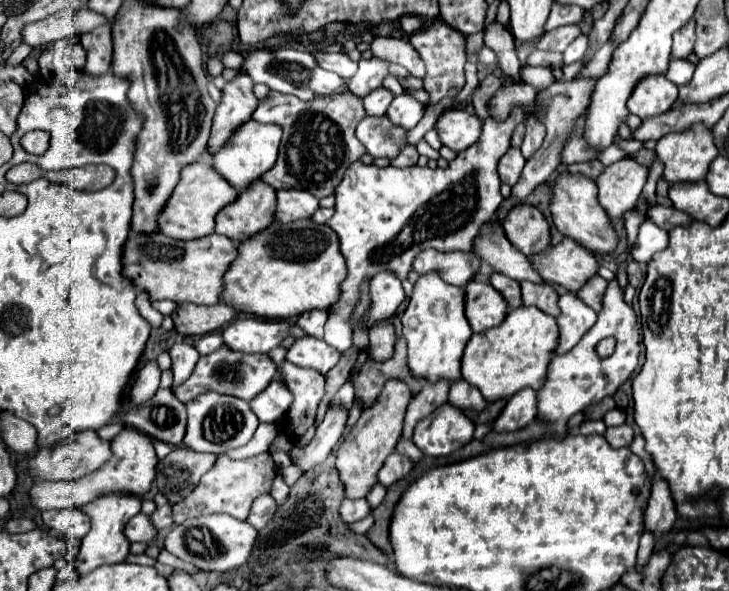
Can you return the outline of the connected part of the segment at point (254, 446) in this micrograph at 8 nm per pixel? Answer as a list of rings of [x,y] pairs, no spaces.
[[[262,423],[256,429],[256,433],[254,433],[254,437],[250,439],[248,445],[244,445],[240,449],[230,449],[230,451],[226,451],[226,455],[232,457],[232,459],[244,459],[244,457],[252,457],[252,455],[256,455],[260,451],[264,453],[264,451],[268,451],[268,447],[270,447],[270,443],[274,441],[276,435],[278,435],[276,425],[264,425]]]

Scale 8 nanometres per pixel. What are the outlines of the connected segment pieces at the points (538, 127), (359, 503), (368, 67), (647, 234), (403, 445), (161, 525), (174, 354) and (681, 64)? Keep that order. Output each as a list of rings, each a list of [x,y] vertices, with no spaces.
[[[532,111],[532,113],[528,113],[526,115],[526,119],[522,121],[524,123],[524,127],[526,127],[526,135],[524,135],[524,143],[522,143],[522,155],[524,155],[524,159],[530,159],[536,151],[538,151],[538,147],[542,145],[542,141],[544,141],[544,135],[546,135],[546,127],[544,127],[544,123],[538,119],[538,115]]]
[[[344,499],[338,513],[340,513],[340,519],[344,523],[354,523],[354,521],[360,521],[366,515],[370,515],[370,507],[368,507],[366,499],[356,499],[356,501]]]
[[[378,57],[362,59],[358,73],[350,79],[350,91],[356,97],[366,97],[374,89],[378,89],[388,75],[388,61],[382,61]]]
[[[646,219],[638,229],[636,243],[630,247],[630,255],[638,263],[648,263],[650,257],[654,253],[666,249],[666,245],[668,245],[668,233]]]
[[[400,439],[398,445],[396,445],[396,451],[400,455],[406,455],[410,457],[414,463],[418,463],[422,459],[422,451],[418,451],[418,447],[412,443],[412,439]]]
[[[164,505],[164,507],[158,507],[152,515],[150,515],[150,521],[154,527],[158,527],[158,531],[166,531],[174,525],[172,521],[172,513],[170,513],[170,505]]]
[[[176,343],[170,349],[170,357],[172,357],[172,371],[174,371],[174,385],[180,385],[182,381],[186,381],[190,377],[190,373],[194,371],[200,355],[194,349],[192,343]]]
[[[672,59],[666,77],[676,85],[688,85],[694,75],[694,63],[688,59]]]

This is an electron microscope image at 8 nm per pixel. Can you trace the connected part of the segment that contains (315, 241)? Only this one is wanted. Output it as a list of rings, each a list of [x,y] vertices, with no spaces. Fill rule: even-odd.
[[[298,219],[296,223],[274,223],[258,235],[238,245],[238,261],[226,271],[226,293],[222,301],[236,311],[252,313],[264,319],[296,319],[308,309],[328,309],[340,299],[340,285],[346,279],[346,259],[340,253],[338,235],[312,219]]]

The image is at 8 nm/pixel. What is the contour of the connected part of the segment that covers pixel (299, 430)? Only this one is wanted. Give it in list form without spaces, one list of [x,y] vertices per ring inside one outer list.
[[[284,361],[278,367],[278,377],[292,393],[292,403],[284,415],[284,433],[290,439],[300,439],[316,419],[316,409],[324,397],[324,375]]]

